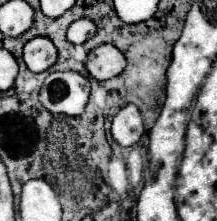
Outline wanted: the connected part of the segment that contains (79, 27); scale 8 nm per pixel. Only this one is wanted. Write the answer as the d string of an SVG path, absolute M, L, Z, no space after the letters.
M79 18L79 20L75 20L75 22L69 26L69 30L67 30L67 40L69 40L71 44L85 44L89 38L95 36L95 32L97 32L97 26L95 26L93 20L89 20L89 18Z

